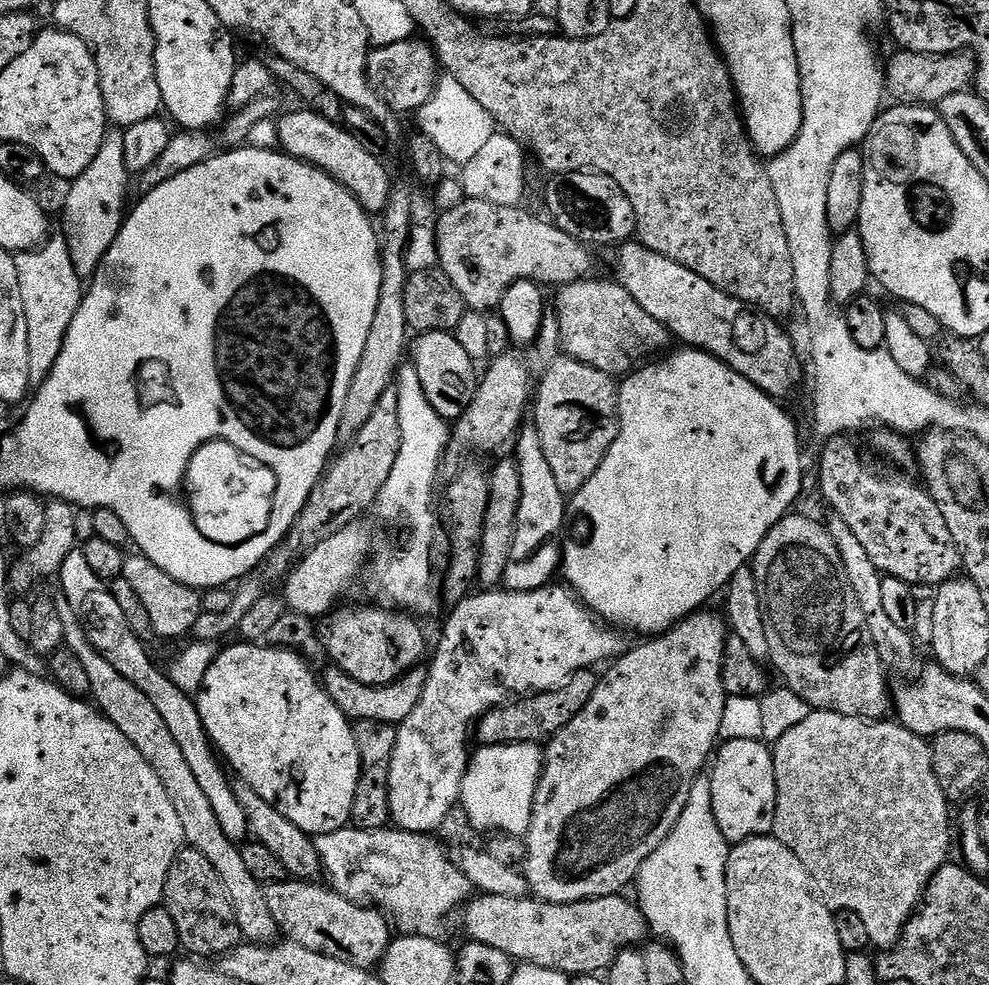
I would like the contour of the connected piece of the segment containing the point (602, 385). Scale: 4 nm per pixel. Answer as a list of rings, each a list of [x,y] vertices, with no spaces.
[[[560,354],[549,359],[547,364],[548,369],[545,370],[541,380],[539,377],[538,387],[534,392],[534,410],[536,406],[534,427],[538,430],[538,438],[542,438],[542,454],[546,454],[546,463],[558,481],[558,490],[562,490],[565,497],[572,498],[578,490],[586,486],[586,482],[594,478],[598,466],[602,466],[618,434],[620,429],[618,384],[613,377],[602,370],[594,370],[594,366],[586,366],[573,356]]]

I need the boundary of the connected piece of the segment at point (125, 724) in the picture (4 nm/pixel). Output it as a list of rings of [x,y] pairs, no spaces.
[[[61,611],[60,617],[64,627],[64,643],[76,655],[78,662],[82,662],[86,675],[90,677],[90,696],[95,707],[107,720],[114,722],[114,726],[118,726],[118,730],[122,730],[126,738],[130,738],[130,742],[140,751],[142,758],[150,762],[150,770],[158,774],[166,795],[170,797],[170,802],[174,806],[174,811],[182,821],[187,847],[197,848],[210,862],[210,866],[214,866],[234,906],[241,937],[253,944],[271,945],[274,940],[272,935],[277,935],[278,929],[274,922],[274,914],[270,914],[270,906],[266,906],[265,885],[250,874],[245,859],[240,853],[241,845],[235,840],[226,838],[222,825],[218,823],[218,817],[210,806],[210,801],[206,799],[202,786],[198,786],[198,778],[194,778],[194,774],[190,771],[190,765],[186,763],[186,757],[182,755],[178,741],[166,727],[162,714],[158,714],[150,698],[146,698],[146,694],[142,694],[142,690],[138,690],[134,682],[122,678],[122,674],[118,674],[118,670],[114,670],[114,666],[110,666],[110,662],[106,662],[106,658],[102,658],[102,654],[98,654],[94,646],[90,646],[90,638],[86,638],[82,626],[78,626],[78,618],[74,618],[72,612]]]

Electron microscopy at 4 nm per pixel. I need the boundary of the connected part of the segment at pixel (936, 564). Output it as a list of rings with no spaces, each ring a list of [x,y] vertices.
[[[844,434],[833,436],[820,452],[820,492],[825,502],[832,507],[831,511],[840,516],[846,526],[850,526],[850,530],[854,530],[866,554],[870,554],[870,562],[874,562],[874,566],[878,566],[884,576],[893,576],[913,586],[939,586],[953,579],[962,568],[960,552],[954,546],[954,538],[950,534],[950,526],[946,526],[946,518],[942,518],[942,510],[928,493],[927,487],[867,464],[860,457],[859,446],[848,439],[852,438]]]

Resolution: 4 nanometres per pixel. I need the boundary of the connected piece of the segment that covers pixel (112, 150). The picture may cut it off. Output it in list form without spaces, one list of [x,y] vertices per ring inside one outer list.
[[[116,130],[109,131],[94,162],[90,162],[84,173],[71,181],[69,188],[72,189],[64,200],[62,233],[70,250],[70,259],[81,278],[97,275],[114,238],[120,236],[120,226],[126,215],[124,199],[128,196],[128,178],[130,171],[123,157],[123,135]]]

